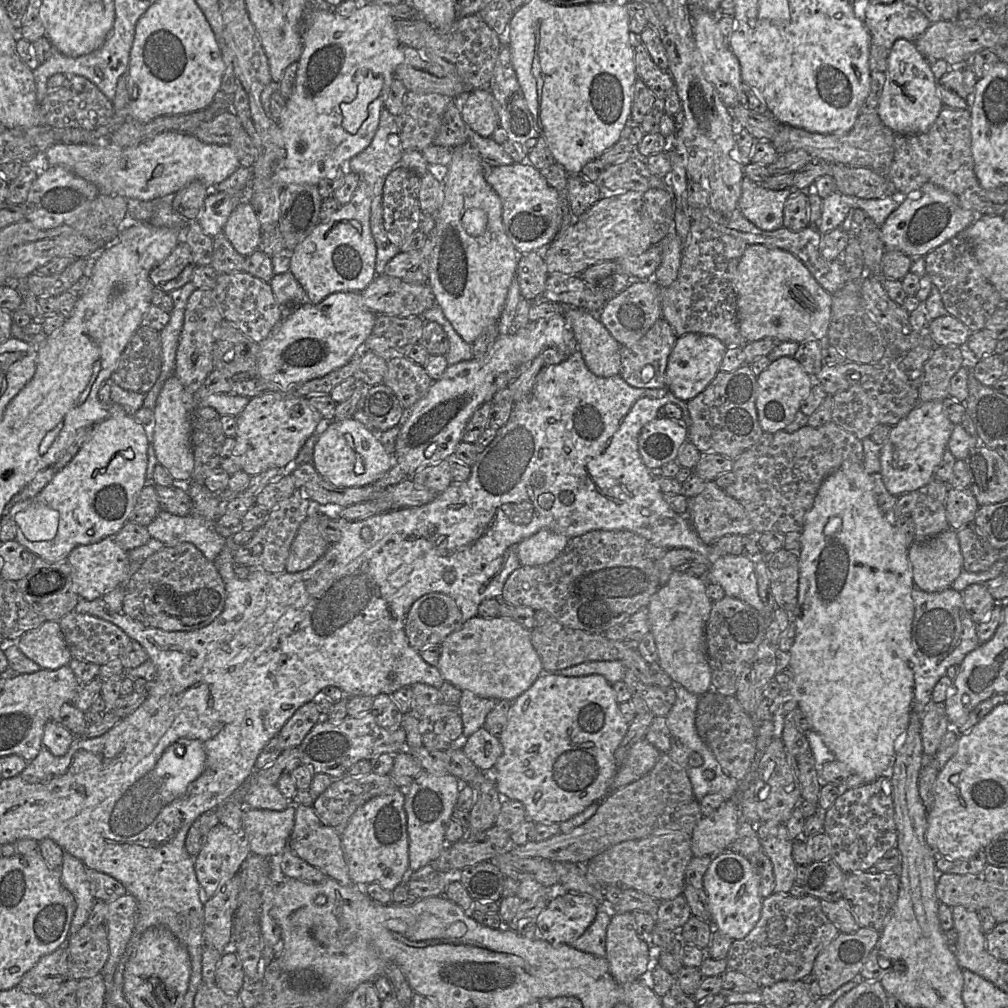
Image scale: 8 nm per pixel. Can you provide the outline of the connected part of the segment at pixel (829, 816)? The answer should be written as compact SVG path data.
M886 776L879 777L873 783L849 788L839 795L831 807L822 812L824 832L831 841L831 858L845 873L869 871L875 863L891 848L897 846L895 810L892 785Z

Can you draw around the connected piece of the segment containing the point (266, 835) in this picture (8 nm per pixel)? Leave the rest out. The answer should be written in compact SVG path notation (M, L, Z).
M293 802L282 811L245 808L242 820L250 852L278 859L289 845L295 813Z

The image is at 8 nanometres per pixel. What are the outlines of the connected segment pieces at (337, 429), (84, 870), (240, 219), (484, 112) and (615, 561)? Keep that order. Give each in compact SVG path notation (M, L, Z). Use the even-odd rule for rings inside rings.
M353 417L332 420L318 436L312 463L315 469L337 487L362 487L372 485L393 465L394 458L378 439L375 432Z
M64 852L60 869L61 882L72 894L76 910L71 921L69 938L84 926L94 906L95 899L90 891L88 868L73 855Z
M249 202L240 203L229 215L222 233L242 256L249 256L258 249L261 227Z
M476 89L462 101L464 123L482 137L491 137L499 127L499 115L490 90Z
M592 530L584 535L571 538L563 551L551 562L539 566L520 566L514 570L504 584L500 599L514 607L525 606L534 611L545 611L564 627L590 634L604 635L608 629L615 625L623 625L624 627L624 623L641 608L648 608L652 596L660 588L654 561L646 556L647 544L645 538L631 531Z

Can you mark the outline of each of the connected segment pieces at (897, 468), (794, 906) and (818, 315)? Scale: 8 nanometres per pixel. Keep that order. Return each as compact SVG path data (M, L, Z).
M942 401L919 403L907 416L892 426L888 439L881 446L880 454L880 473L889 493L899 497L905 493L919 490L933 479L934 471L948 447L954 426L944 412Z
M772 893L762 901L760 918L755 927L743 938L732 940L726 956L727 968L741 972L761 988L782 980L802 980L812 973L818 954L840 933L821 909L818 898L809 894L794 897L790 893Z
M762 244L748 245L734 273L733 286L737 297L739 331L746 342L763 338L797 343L810 339L825 341L831 315L832 295L817 282L803 262L790 252L768 248Z

